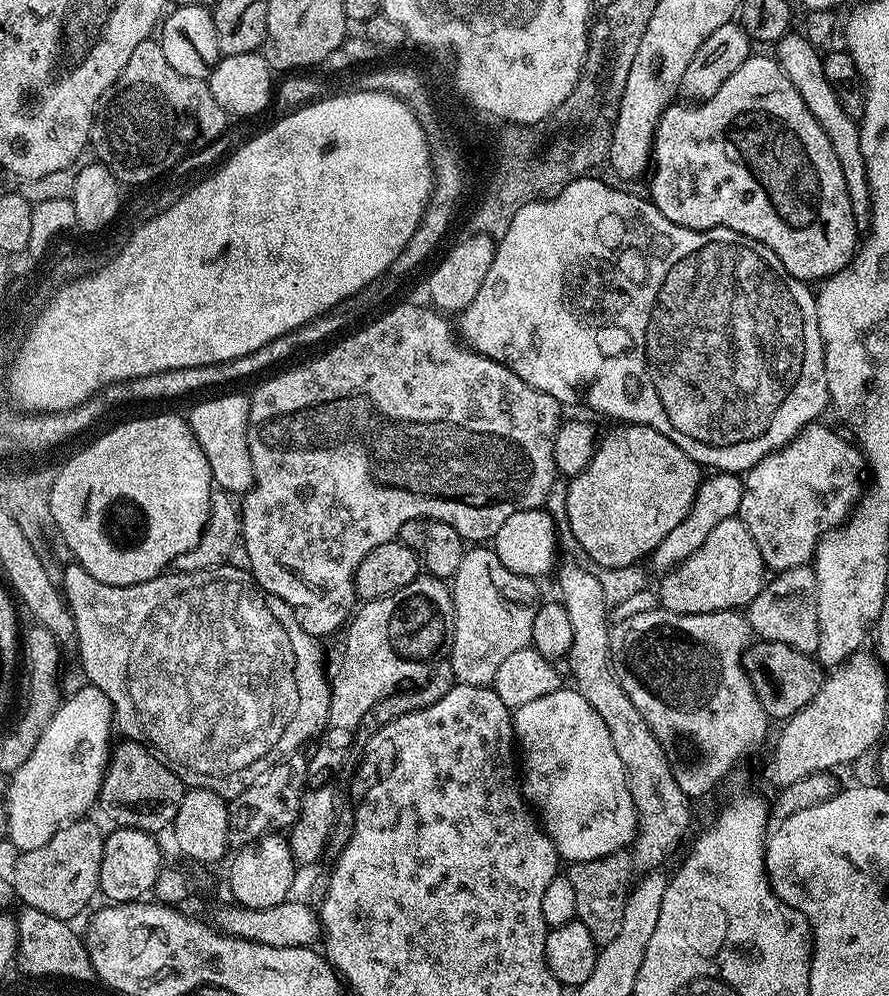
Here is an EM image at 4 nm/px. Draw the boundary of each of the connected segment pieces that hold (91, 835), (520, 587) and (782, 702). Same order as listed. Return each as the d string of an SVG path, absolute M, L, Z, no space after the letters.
M88 819L72 820L62 825L46 846L19 853L10 885L15 899L20 899L25 909L33 908L72 922L92 899L97 899L105 833Z
M472 546L465 551L462 566L458 566L450 581L456 611L450 663L456 683L479 688L491 685L494 674L498 674L498 666L502 666L510 654L531 645L538 607L536 584L531 576L506 570L491 547Z
M757 639L745 648L743 658L754 694L758 694L764 713L773 721L783 722L798 714L818 694L826 679L825 669L809 653L799 652L782 642Z

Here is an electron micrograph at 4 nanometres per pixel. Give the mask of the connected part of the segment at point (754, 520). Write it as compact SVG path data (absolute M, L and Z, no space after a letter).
M824 422L806 425L786 446L763 456L743 477L742 506L738 519L750 530L750 538L758 542L765 569L773 573L805 567L815 557L821 538L847 521L862 495L860 479L866 476L863 452L847 435L839 436Z

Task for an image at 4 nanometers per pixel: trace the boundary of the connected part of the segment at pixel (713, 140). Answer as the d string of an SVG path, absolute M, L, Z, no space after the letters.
M771 55L768 56L749 56L746 62L742 62L742 66L738 66L738 70L734 70L734 74L730 74L730 78L726 78L726 82L722 82L718 94L714 94L708 100L683 102L684 104L673 102L668 105L657 122L655 140L652 143L651 159L654 161L656 173L652 176L650 199L659 212L666 214L666 218L670 218L670 222L678 226L690 230L729 228L774 250L782 266L786 266L786 270L794 278L805 282L820 282L851 264L853 256L858 251L858 225L856 217L852 215L846 178L842 178L842 166L838 162L838 154L834 154L830 138L824 133L824 128L814 118L814 114L810 114L806 102L802 102L802 94L798 94L794 82L790 82L790 78L786 78L786 74L780 69L779 63Z

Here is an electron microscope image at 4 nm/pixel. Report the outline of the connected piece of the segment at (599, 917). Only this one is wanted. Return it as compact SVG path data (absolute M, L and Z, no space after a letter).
M627 851L615 852L602 858L582 860L571 865L566 875L574 886L574 894L578 901L576 919L581 920L596 939L597 945L603 946L614 942L618 930L622 927L622 918L626 910L628 894L632 891L634 860Z

